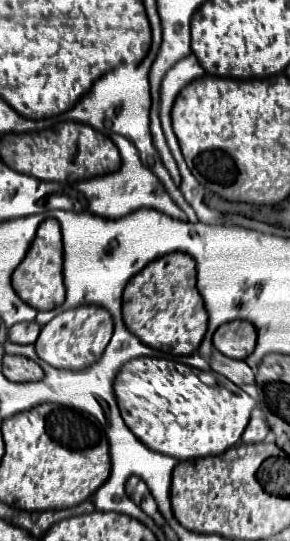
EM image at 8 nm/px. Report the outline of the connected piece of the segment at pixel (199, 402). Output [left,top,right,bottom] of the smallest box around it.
[115,357,255,461]

